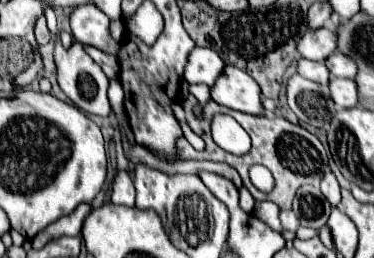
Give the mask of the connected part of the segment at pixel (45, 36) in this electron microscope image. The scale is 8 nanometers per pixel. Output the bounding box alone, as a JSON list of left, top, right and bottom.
[35,17,51,45]

